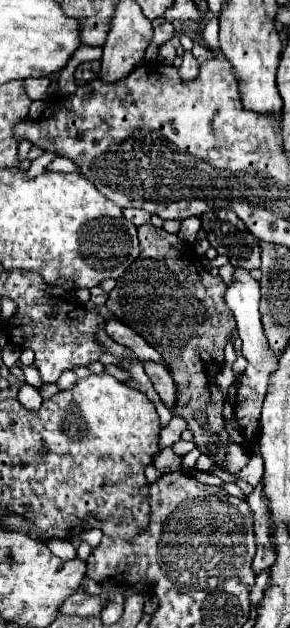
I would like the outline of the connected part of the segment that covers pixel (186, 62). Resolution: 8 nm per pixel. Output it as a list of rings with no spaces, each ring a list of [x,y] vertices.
[[[185,51],[185,55],[183,55],[181,59],[183,59],[183,63],[181,63],[181,67],[179,67],[179,75],[181,75],[181,81],[183,81],[183,83],[189,83],[189,81],[193,81],[193,79],[197,77],[197,73],[199,73],[199,63],[197,63],[195,57],[191,55],[191,51]]]

